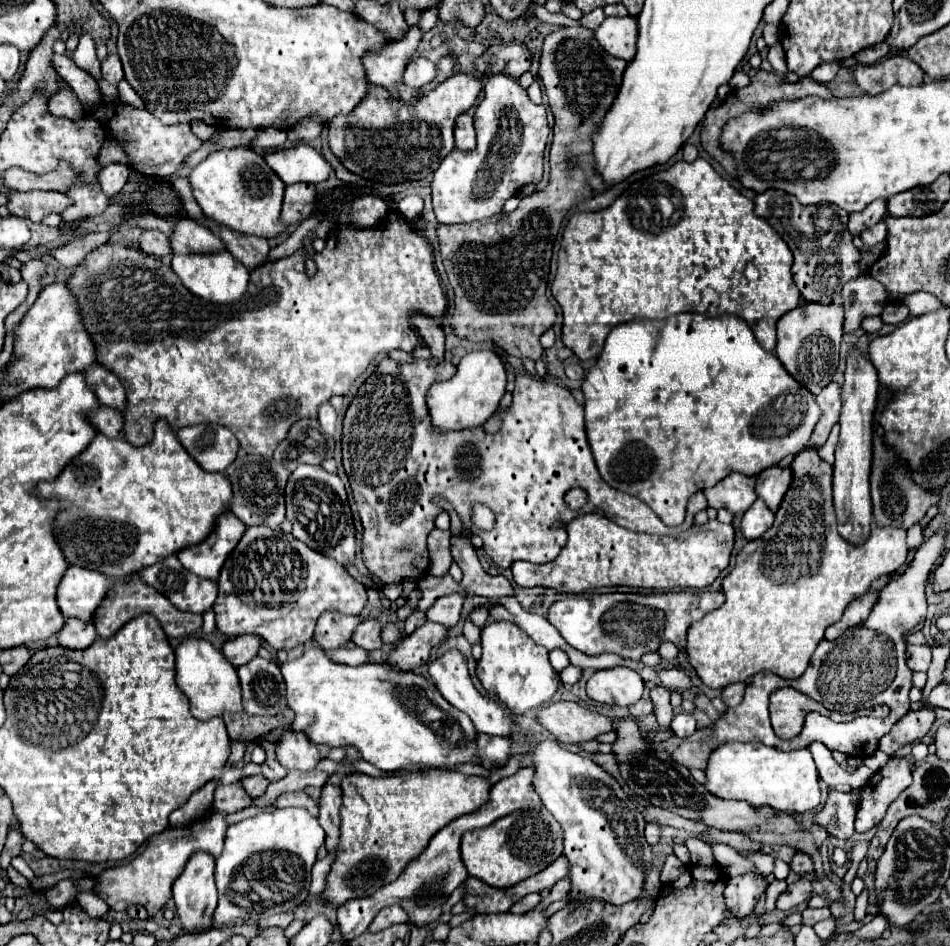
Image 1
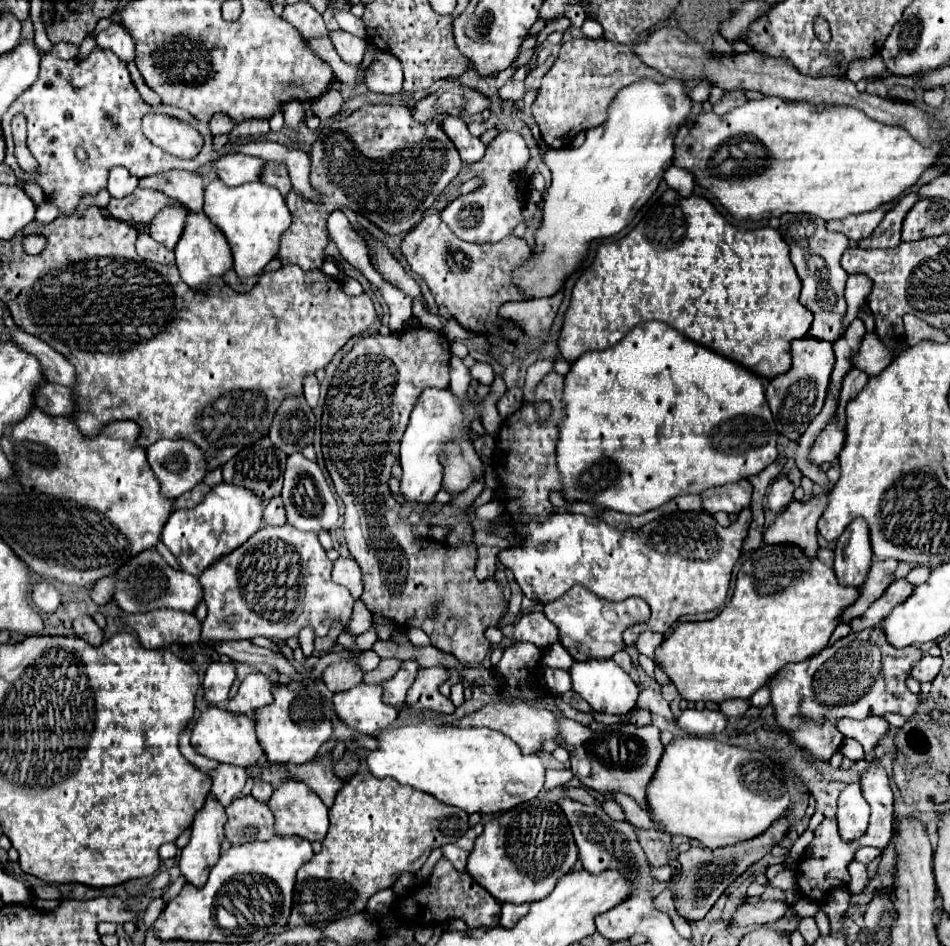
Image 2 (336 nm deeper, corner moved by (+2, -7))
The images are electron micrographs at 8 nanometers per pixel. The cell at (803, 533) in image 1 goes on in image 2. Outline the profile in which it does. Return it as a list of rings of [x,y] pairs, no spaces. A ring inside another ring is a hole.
[[[763,545],[751,559],[743,563],[737,575],[733,597],[725,609],[711,621],[679,623],[677,629],[655,649],[655,659],[685,701],[723,703],[727,699],[739,697],[749,699],[769,681],[773,673],[783,669],[787,663],[805,661],[815,651],[825,649],[843,609],[853,605],[857,595],[859,589],[839,585],[831,567],[823,565],[819,559],[809,561],[799,547]]]

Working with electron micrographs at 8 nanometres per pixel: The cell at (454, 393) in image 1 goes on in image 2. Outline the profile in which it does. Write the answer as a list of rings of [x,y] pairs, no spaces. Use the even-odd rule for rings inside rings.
[[[425,389],[417,407],[411,413],[411,421],[401,439],[401,511],[399,517],[411,525],[419,523],[421,513],[427,505],[435,501],[435,495],[441,491],[443,467],[439,463],[439,451],[449,439],[457,439],[465,433],[461,425],[463,415],[455,395],[445,395],[445,389]]]

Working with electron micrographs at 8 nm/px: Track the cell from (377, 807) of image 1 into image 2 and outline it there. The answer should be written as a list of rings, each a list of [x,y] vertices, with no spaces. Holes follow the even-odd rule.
[[[371,771],[353,775],[349,781],[343,783],[333,807],[329,809],[331,827],[327,837],[323,839],[321,853],[313,855],[313,859],[297,871],[289,929],[303,925],[325,927],[333,921],[365,911],[365,905],[371,895],[381,889],[393,887],[397,877],[405,871],[419,871],[435,847],[455,843],[459,837],[463,837],[469,829],[467,817],[469,815],[465,811],[449,807],[445,803],[437,803],[433,795],[421,793],[409,785],[401,785],[395,779],[377,779]]]

